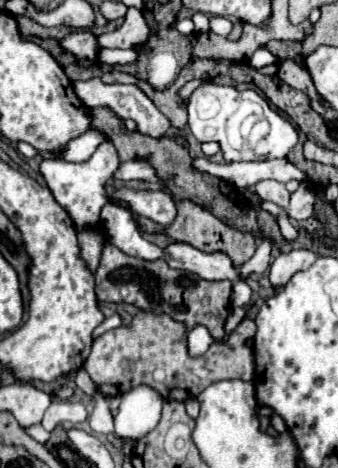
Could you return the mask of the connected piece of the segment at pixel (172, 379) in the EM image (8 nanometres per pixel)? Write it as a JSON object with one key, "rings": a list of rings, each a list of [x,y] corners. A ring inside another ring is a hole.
{"rings":[[[140,311],[134,317],[134,325],[108,331],[92,343],[92,351],[84,363],[84,369],[102,395],[112,397],[112,387],[118,393],[126,393],[132,387],[150,385],[164,399],[186,401],[190,397],[196,397],[202,389],[216,381],[254,379],[254,351],[246,345],[246,341],[256,333],[256,325],[250,319],[244,319],[232,335],[230,341],[234,341],[234,349],[230,347],[230,343],[214,341],[214,345],[210,345],[210,349],[202,357],[188,355],[186,325],[180,325],[170,317]]]}

